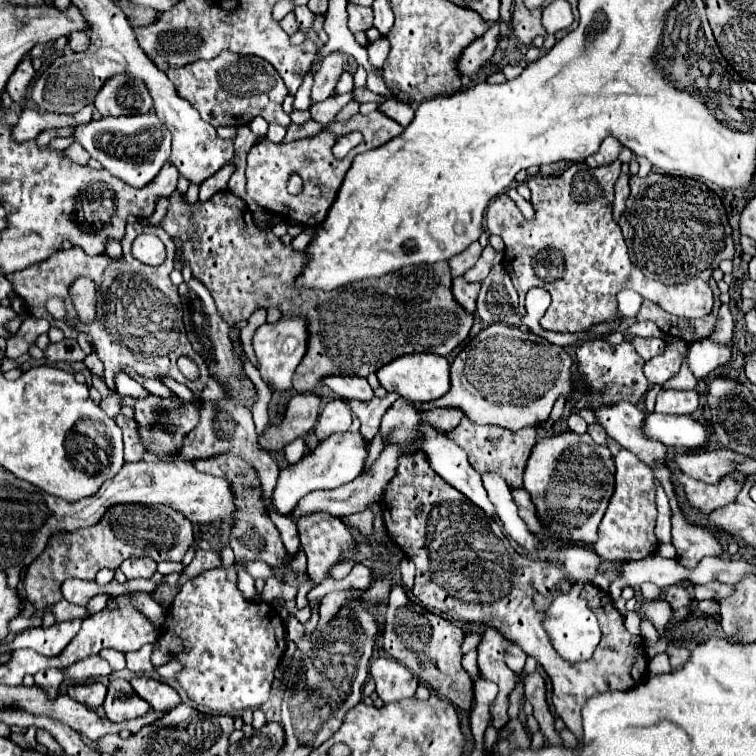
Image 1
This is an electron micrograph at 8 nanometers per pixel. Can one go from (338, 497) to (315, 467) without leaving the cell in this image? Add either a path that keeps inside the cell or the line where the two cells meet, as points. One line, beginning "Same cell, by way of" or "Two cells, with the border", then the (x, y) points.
Two cells, with the border (288, 516), (303, 496), (309, 495), (315, 490), (338, 488), (347, 484), (347, 482), (352, 482), (364, 472)

